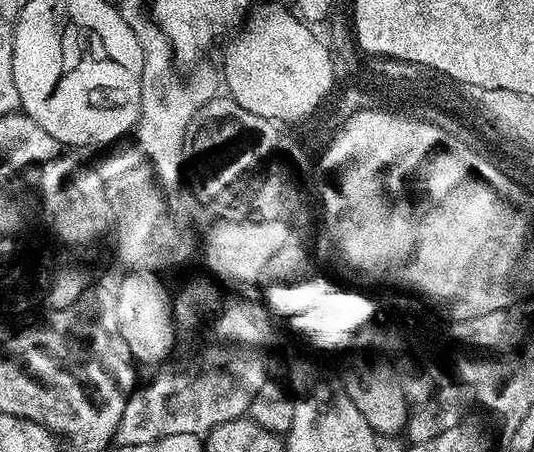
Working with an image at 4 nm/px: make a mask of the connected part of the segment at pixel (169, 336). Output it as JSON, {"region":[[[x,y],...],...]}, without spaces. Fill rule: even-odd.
{"region":[[[131,270],[123,275],[114,298],[113,325],[117,326],[120,336],[124,336],[124,344],[128,344],[128,352],[132,352],[135,363],[157,367],[176,350],[171,291],[166,291],[165,284],[158,279],[161,277],[153,270]]]}

